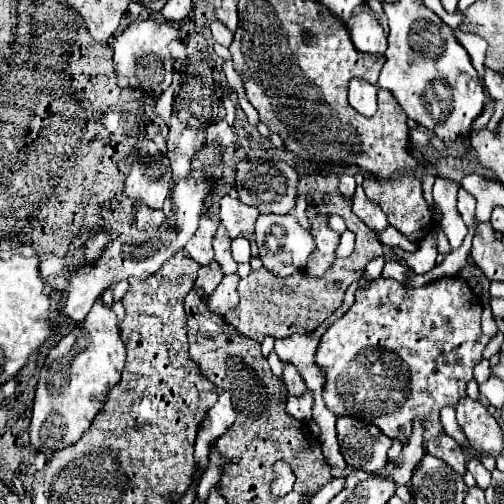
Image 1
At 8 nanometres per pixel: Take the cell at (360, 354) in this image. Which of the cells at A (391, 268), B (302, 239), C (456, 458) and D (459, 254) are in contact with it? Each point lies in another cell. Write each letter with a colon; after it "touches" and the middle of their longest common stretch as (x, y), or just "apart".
A: touches (391, 278)
B: apart
C: touches (434, 437)
D: touches (427, 283)

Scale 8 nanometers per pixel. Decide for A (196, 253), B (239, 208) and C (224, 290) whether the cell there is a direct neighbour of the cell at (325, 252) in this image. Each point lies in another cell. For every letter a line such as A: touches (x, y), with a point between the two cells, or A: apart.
A: apart
B: apart
C: apart

